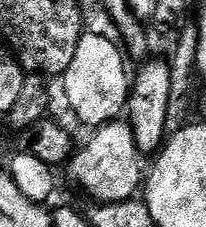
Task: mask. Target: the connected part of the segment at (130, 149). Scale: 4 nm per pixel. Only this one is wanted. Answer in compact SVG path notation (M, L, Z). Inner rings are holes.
M115 120L93 131L94 139L86 147L79 149L68 163L70 178L79 182L86 190L95 194L99 203L128 202L135 197L134 194L143 189L144 155L136 146L136 136L129 121ZM82 150L82 151L81 151Z

